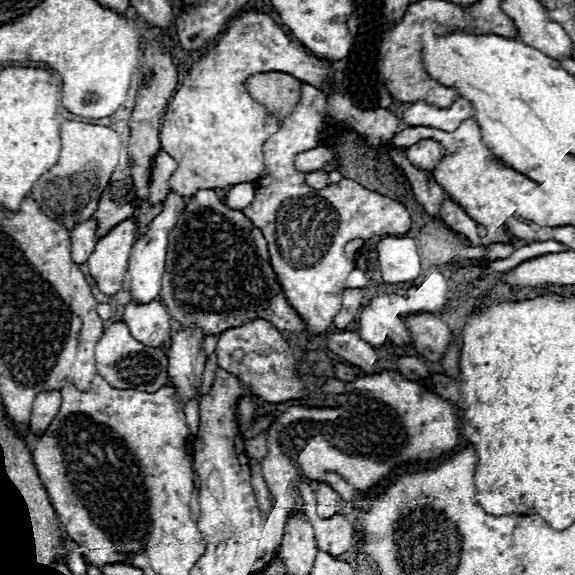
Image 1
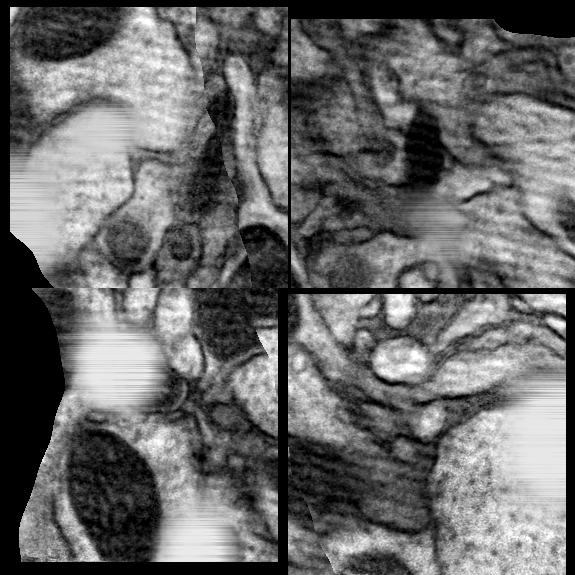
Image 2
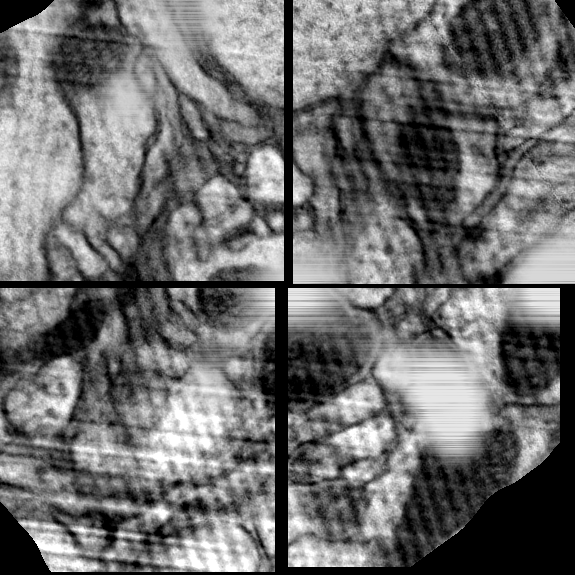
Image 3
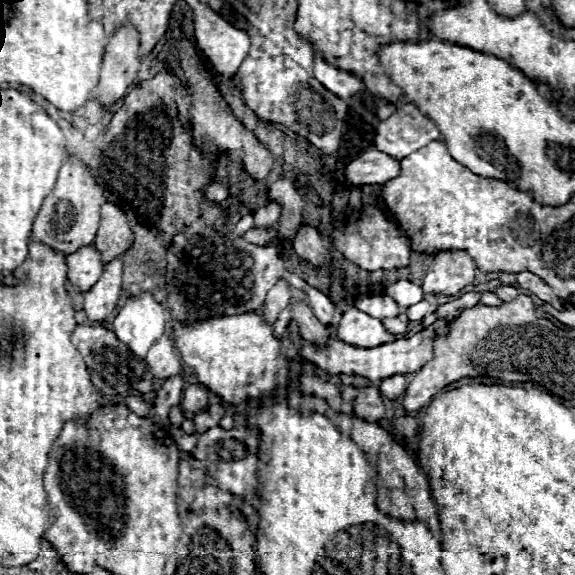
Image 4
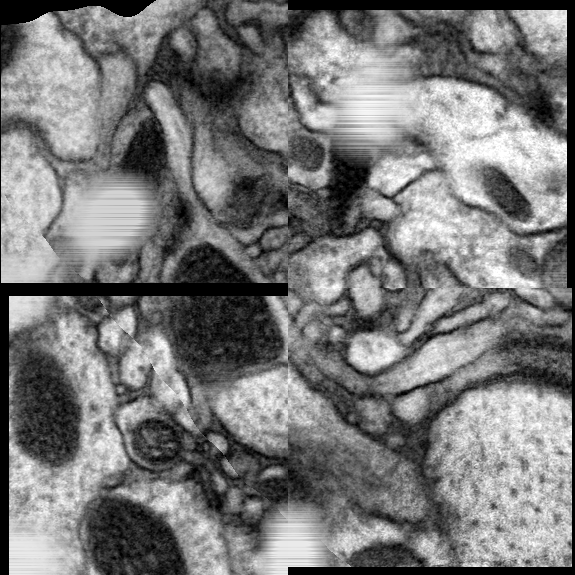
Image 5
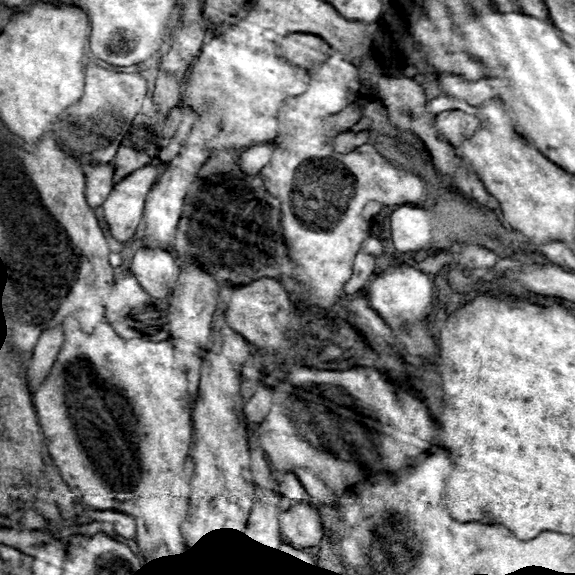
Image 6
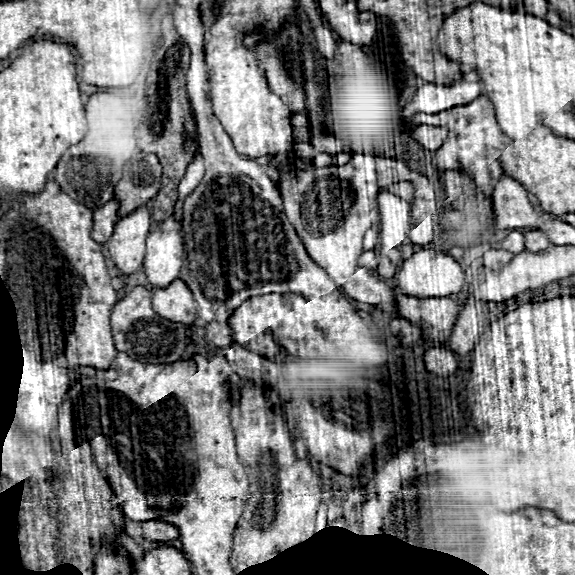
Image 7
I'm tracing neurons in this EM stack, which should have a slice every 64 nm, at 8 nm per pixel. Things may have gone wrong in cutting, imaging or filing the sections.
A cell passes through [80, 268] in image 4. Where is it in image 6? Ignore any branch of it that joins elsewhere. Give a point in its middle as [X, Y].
[100, 177]

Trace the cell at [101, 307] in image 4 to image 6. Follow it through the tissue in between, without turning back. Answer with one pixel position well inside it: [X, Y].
[123, 208]

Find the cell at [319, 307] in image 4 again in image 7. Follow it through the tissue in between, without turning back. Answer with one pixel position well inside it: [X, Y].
[391, 257]

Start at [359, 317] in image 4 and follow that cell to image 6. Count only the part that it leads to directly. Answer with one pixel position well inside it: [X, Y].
[403, 296]

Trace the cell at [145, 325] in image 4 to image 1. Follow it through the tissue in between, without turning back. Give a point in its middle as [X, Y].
[148, 261]

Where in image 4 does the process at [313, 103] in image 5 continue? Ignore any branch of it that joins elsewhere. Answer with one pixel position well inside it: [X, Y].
[345, 85]

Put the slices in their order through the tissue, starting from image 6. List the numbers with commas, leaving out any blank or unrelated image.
6, 1, 3, 7, 2, 5, 4

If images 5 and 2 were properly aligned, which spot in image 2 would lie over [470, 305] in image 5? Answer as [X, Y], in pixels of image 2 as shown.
[499, 327]

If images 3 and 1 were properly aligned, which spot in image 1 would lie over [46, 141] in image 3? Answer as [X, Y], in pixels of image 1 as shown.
[539, 146]

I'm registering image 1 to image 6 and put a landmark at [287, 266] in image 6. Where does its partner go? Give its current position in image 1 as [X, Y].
[277, 306]

